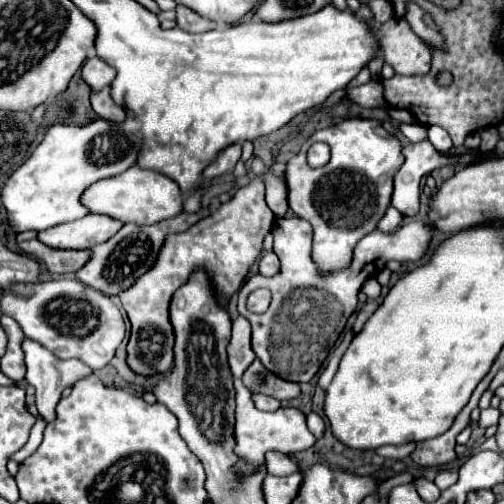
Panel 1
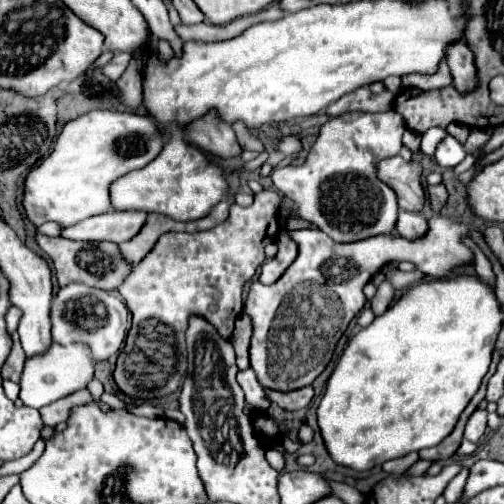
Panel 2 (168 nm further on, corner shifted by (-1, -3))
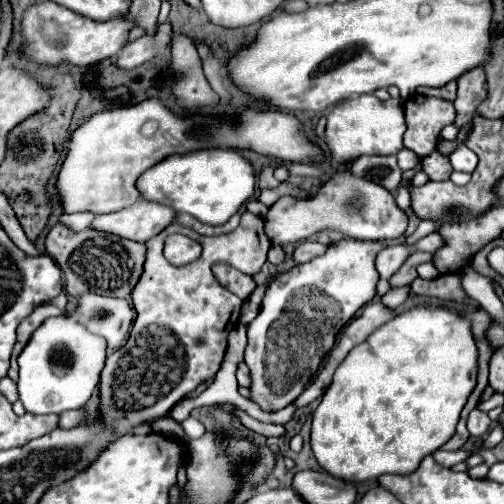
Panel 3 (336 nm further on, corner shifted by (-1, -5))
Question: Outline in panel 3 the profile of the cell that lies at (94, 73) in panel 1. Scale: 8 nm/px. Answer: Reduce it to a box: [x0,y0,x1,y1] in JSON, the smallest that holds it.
[116,22,172,70]

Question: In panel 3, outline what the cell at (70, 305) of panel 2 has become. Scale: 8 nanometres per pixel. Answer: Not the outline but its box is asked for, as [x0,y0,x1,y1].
[70,292,134,352]

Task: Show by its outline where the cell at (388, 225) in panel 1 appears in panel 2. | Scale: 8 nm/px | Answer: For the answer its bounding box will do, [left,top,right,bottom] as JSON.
[396,212,428,240]

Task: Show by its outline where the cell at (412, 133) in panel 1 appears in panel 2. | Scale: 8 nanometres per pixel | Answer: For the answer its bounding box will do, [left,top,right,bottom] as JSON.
[420,128,448,156]

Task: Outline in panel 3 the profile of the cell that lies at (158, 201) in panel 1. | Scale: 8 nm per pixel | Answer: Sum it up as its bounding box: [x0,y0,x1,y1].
[136,148,256,226]

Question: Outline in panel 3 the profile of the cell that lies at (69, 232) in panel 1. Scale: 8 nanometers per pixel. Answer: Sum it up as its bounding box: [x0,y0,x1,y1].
[90,200,176,242]

